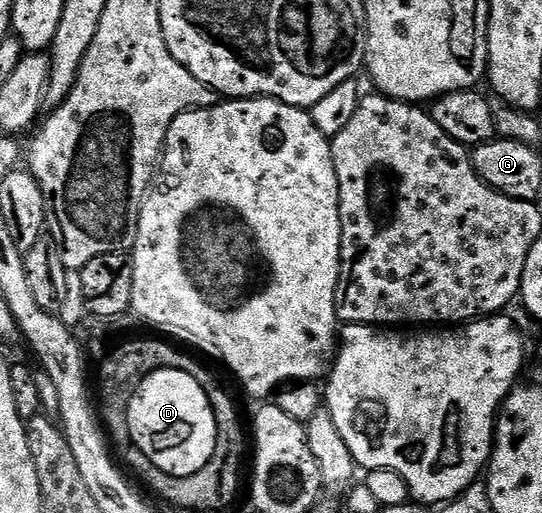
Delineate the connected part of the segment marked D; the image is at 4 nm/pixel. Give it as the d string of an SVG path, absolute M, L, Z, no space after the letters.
M162 369L146 376L127 400L128 423L126 430L132 435L136 449L146 453L154 465L158 465L175 479L198 473L214 457L218 425L208 394L198 385L190 373L178 369Z

